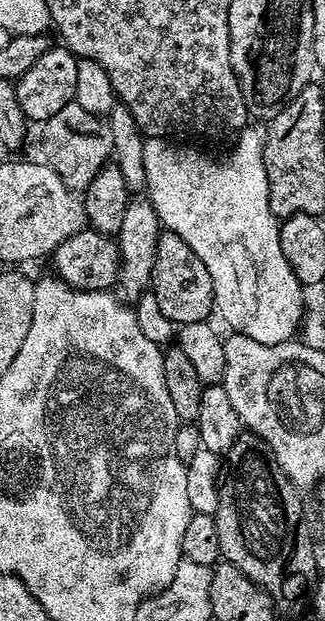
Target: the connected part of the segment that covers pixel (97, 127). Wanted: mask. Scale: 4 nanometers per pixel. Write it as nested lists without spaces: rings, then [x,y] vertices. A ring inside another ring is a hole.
[[[75,102],[66,104],[58,114],[45,121],[42,130],[44,141],[40,148],[44,151],[43,163],[49,164],[64,185],[73,190],[86,190],[113,155],[109,125],[101,117],[86,114],[86,110]]]

